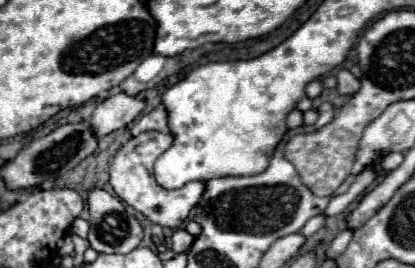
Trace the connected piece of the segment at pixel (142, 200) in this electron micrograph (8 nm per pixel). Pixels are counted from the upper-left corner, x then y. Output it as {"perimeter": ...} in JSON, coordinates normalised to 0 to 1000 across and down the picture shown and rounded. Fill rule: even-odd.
{"perimeter":[[[347,493],[337,507],[313,515],[275,582],[265,612],[265,687],[275,716],[318,776],[342,791],[361,828],[400,843],[400,851],[434,851],[439,828],[453,813],[458,784],[477,761],[487,716],[492,716],[492,679],[458,679],[439,694],[434,709],[400,709],[390,701],[371,664],[366,664],[366,619],[371,597],[414,537],[414,500],[390,500],[390,493]]]}

